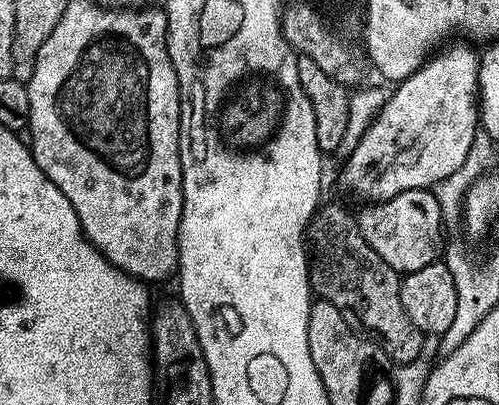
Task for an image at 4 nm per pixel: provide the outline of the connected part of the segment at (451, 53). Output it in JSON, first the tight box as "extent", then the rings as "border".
{"extent":[343,44,480,204],"border":[[[447,44],[438,52],[430,55],[427,61],[423,63],[419,69],[409,75],[408,78],[403,79],[390,91],[390,98],[388,102],[381,107],[378,115],[368,125],[367,130],[361,136],[359,143],[353,148],[350,155],[345,158],[343,162],[343,182],[356,194],[359,198],[367,198],[368,203],[378,204],[381,202],[388,202],[393,196],[397,196],[401,192],[409,192],[410,190],[425,190],[434,188],[439,181],[445,180],[447,177],[453,175],[466,160],[469,154],[470,146],[474,144],[474,138],[477,131],[480,129],[480,100],[479,100],[479,60],[480,55],[474,54],[467,46],[451,46]]]}

